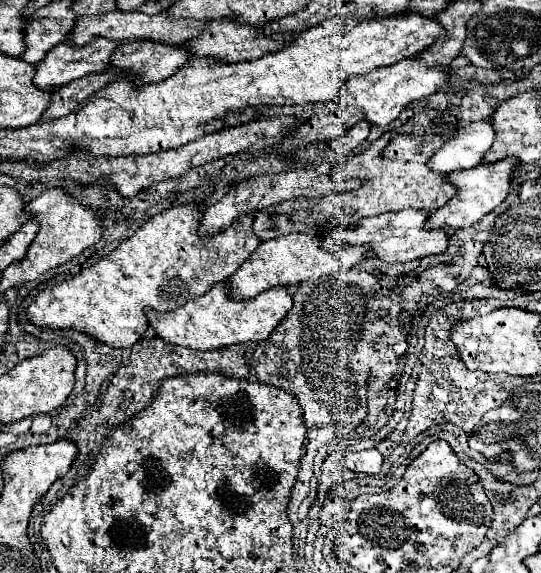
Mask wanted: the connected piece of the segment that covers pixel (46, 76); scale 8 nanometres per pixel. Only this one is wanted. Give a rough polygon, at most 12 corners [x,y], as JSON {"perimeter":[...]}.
{"perimeter":[[58,44],[36,64],[32,82],[52,92],[102,72],[116,46]]}

